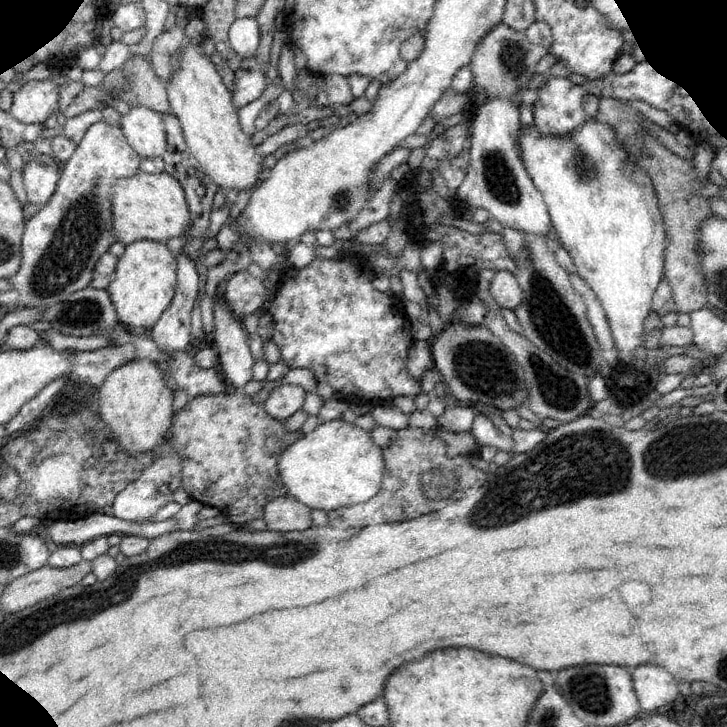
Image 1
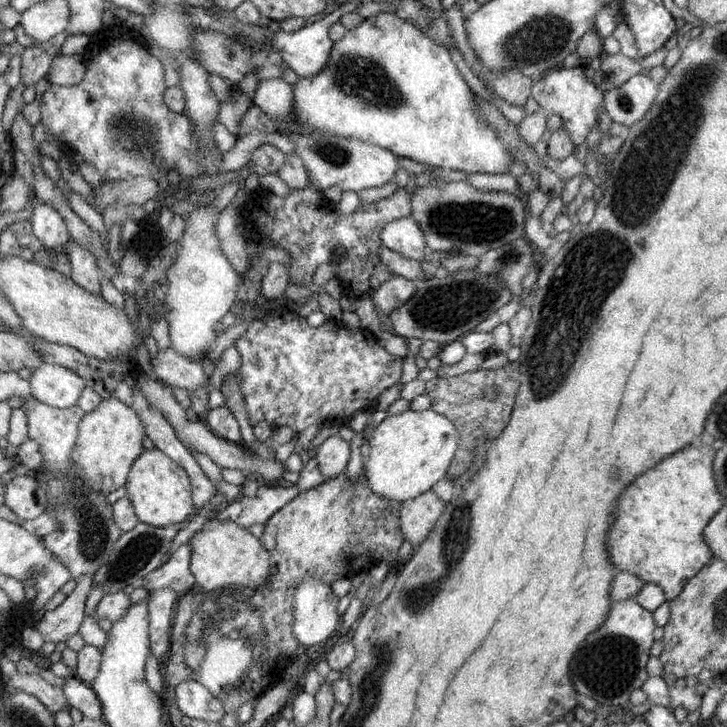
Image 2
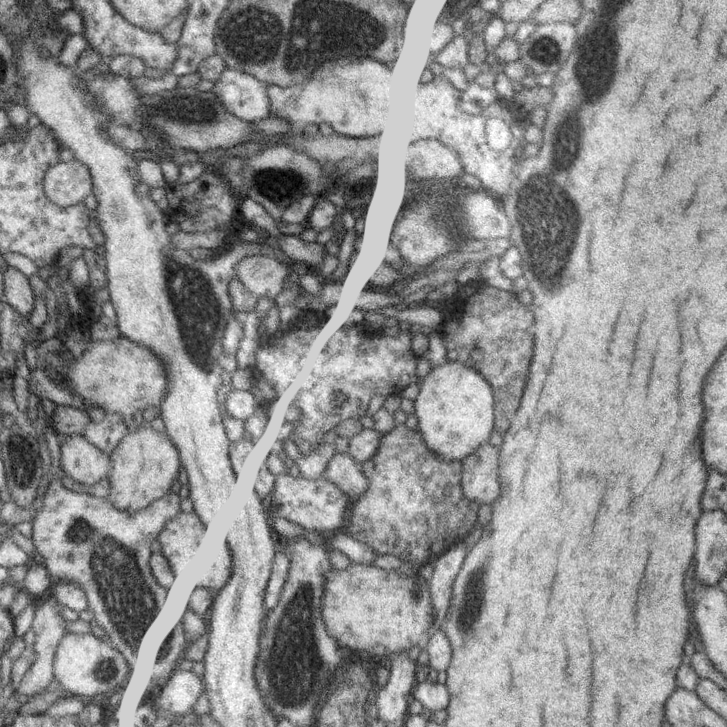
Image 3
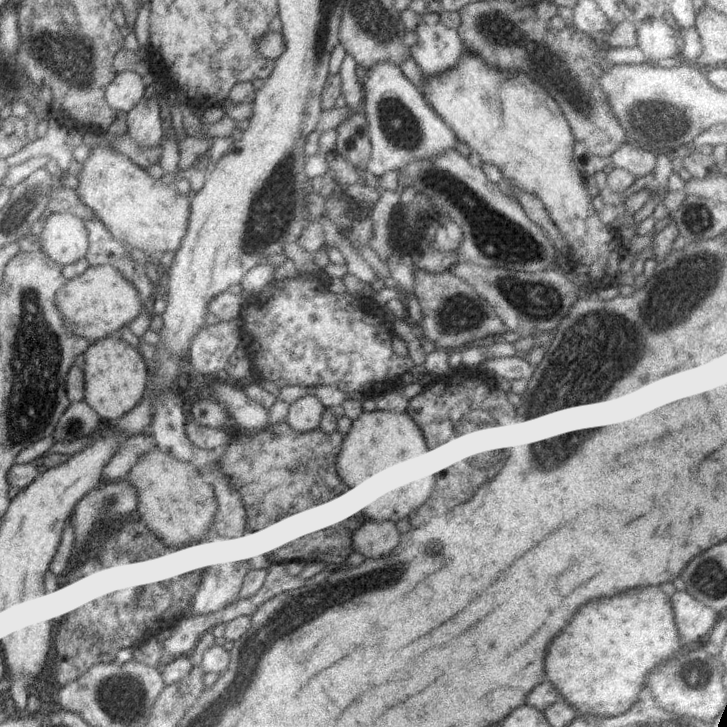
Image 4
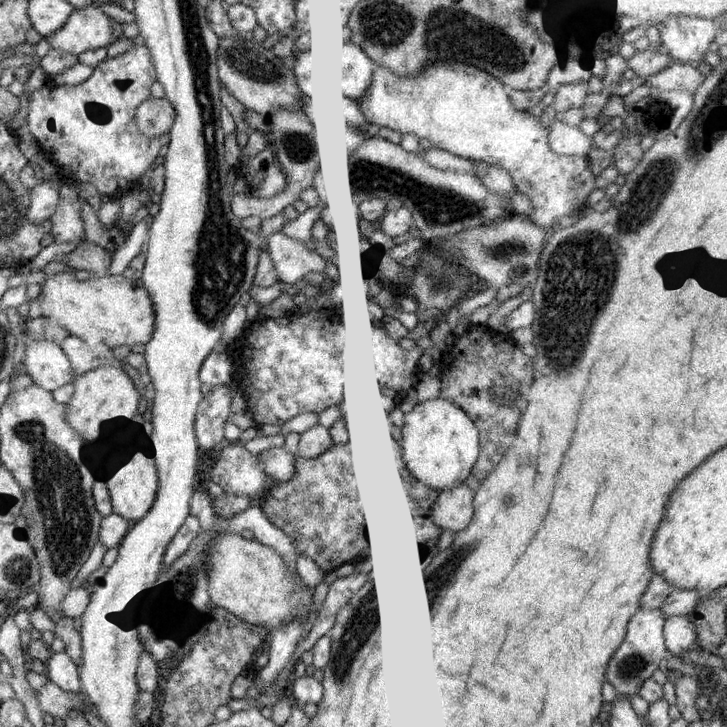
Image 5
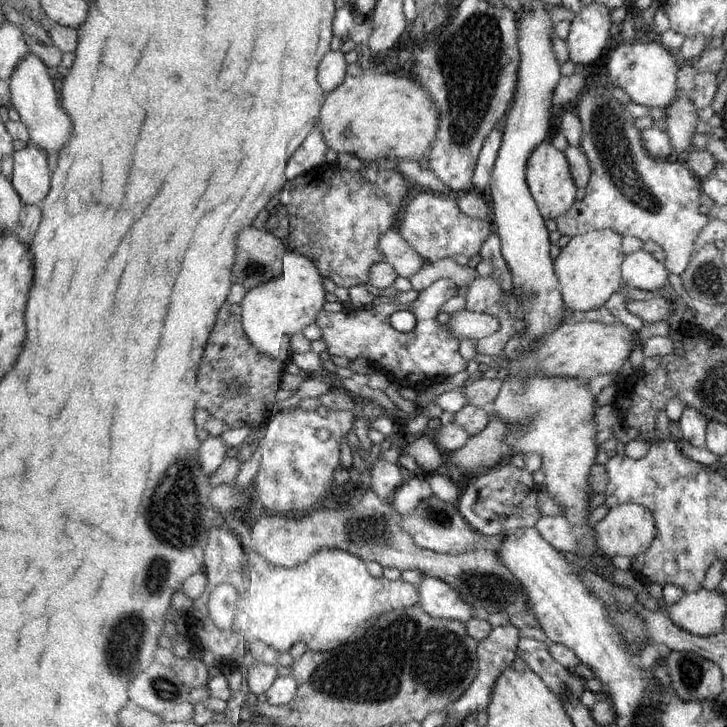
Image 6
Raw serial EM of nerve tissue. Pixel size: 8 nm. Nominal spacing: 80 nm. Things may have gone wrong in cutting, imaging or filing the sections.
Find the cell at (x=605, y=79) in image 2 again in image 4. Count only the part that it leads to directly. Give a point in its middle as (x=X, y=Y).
(x=722, y=189)

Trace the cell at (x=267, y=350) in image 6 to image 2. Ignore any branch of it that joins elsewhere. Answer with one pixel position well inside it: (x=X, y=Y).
(x=412, y=450)

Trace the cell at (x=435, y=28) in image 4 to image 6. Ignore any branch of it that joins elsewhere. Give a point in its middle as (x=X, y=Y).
(x=438, y=599)

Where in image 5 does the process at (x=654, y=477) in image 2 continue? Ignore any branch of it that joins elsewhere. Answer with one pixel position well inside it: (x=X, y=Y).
(x=711, y=524)

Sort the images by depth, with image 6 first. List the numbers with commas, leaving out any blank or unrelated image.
6, 3, 5, 4, 1, 2

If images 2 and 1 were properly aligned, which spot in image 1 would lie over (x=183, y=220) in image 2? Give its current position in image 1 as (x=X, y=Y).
(x=342, y=137)

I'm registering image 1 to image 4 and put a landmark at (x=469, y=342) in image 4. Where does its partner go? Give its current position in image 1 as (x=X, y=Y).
(x=478, y=396)

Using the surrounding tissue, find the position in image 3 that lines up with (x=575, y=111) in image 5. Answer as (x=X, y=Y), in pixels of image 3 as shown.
(x=465, y=75)

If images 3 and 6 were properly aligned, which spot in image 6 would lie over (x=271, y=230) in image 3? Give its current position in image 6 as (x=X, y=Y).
(x=433, y=472)

